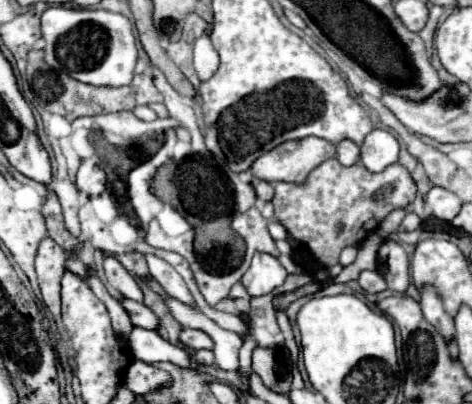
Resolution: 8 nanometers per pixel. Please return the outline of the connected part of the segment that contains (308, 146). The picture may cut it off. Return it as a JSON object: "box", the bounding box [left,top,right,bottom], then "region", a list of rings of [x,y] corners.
{"box":[251,136,337,182],"region":[[[317,136],[289,140],[259,156],[251,172],[265,182],[305,182],[309,172],[321,162],[333,158],[337,148]]]}

